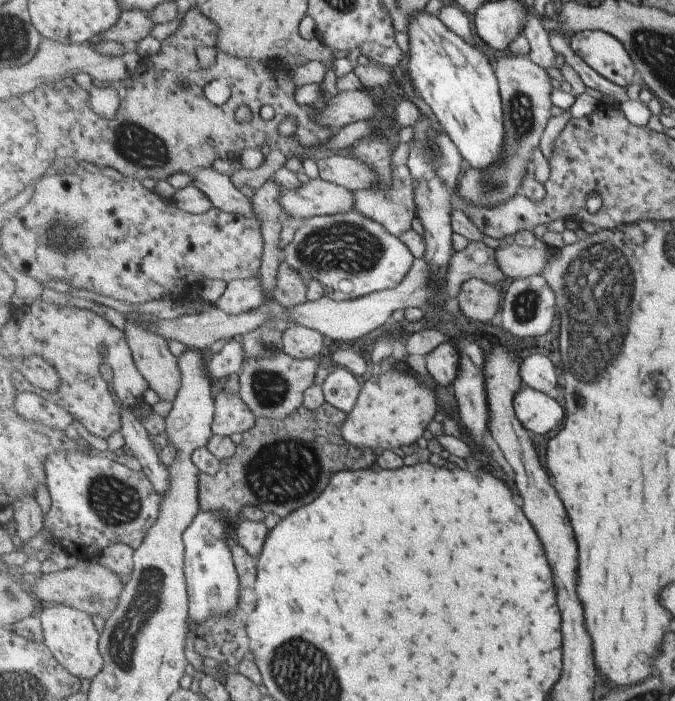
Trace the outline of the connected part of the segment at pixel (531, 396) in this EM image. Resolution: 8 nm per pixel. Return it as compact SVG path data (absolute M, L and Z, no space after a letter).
M529 386L516 394L515 407L524 427L537 434L549 434L565 420L565 410L557 398Z

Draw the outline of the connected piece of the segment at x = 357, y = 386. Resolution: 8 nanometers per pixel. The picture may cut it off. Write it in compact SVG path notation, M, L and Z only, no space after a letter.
M336 368L323 382L326 402L350 413L360 398L363 380L348 368Z

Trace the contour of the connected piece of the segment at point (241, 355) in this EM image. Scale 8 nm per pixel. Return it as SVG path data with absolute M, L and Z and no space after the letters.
M241 337L230 339L223 348L206 361L207 374L211 381L235 375L247 360Z

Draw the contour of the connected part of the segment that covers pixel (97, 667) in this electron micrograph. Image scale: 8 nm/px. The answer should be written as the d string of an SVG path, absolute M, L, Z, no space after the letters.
M46 604L42 610L42 624L45 643L69 672L87 679L95 678L105 668L104 654L100 651L101 636L91 620L91 615L82 610L61 604Z

